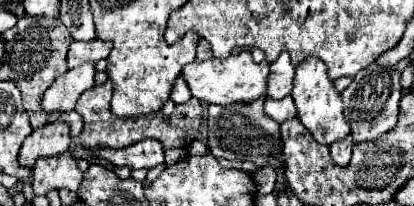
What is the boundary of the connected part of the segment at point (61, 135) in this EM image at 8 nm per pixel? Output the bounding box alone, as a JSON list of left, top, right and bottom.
[20,119,70,169]

